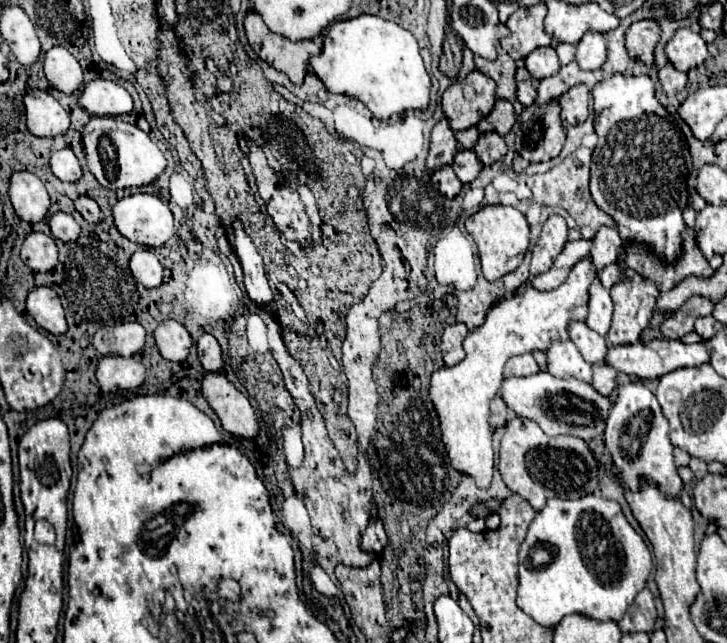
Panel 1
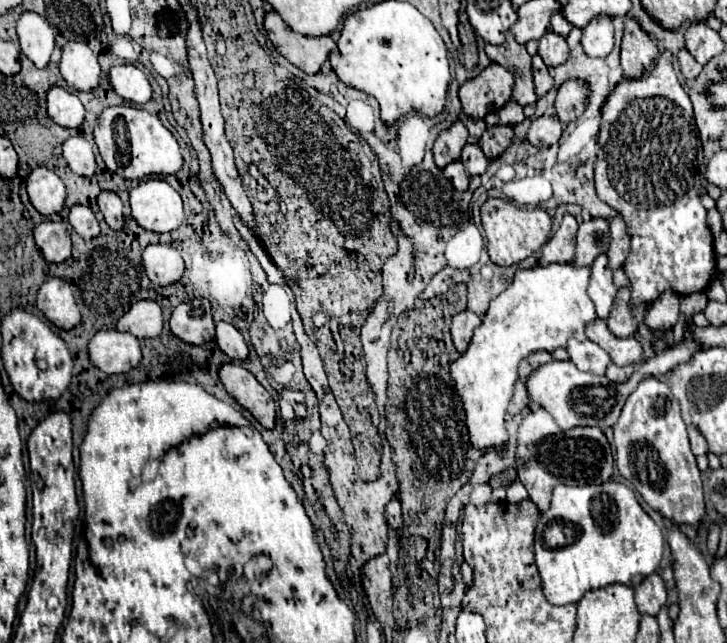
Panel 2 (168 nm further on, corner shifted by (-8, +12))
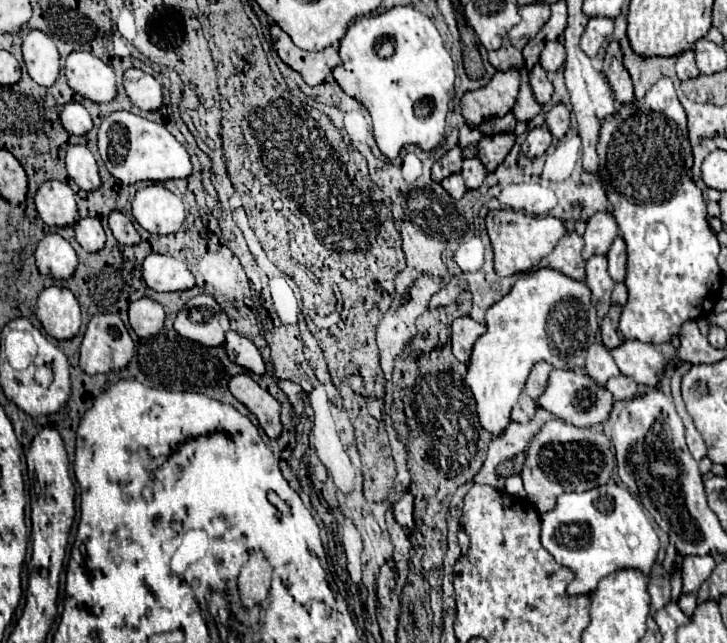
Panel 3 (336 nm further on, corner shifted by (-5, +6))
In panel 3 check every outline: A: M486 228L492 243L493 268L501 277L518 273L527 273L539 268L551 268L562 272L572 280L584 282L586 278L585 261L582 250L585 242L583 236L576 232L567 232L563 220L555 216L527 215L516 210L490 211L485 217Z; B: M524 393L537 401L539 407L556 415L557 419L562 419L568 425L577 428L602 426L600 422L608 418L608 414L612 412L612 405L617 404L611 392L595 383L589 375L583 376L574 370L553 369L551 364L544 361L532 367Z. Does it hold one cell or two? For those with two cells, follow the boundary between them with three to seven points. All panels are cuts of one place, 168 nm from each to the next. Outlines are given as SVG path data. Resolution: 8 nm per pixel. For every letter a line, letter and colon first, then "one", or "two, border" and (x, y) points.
A: two, border (567, 232), (538, 263), (539, 267)
B: two, border (552, 368), (549, 372), (545, 388), (537, 400)

